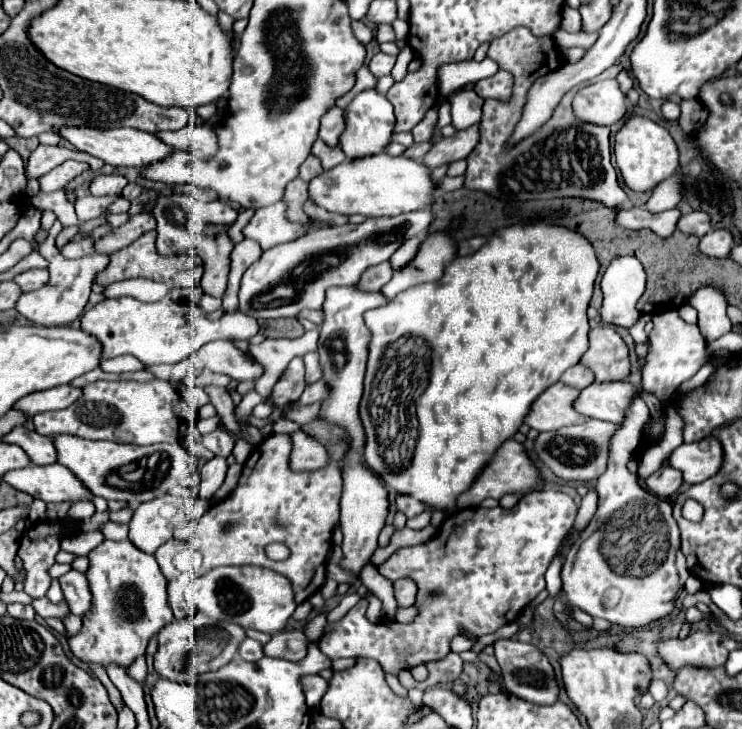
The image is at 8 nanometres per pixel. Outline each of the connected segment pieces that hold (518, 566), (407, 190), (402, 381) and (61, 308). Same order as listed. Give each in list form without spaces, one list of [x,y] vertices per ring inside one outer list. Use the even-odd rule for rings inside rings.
[[[541,489],[523,495],[519,503],[511,509],[469,507],[461,511],[461,523],[457,523],[455,517],[447,517],[439,529],[439,535],[435,535],[425,543],[397,549],[383,565],[378,567],[379,573],[392,582],[396,581],[398,576],[417,579],[415,607],[419,613],[415,621],[407,625],[397,621],[371,623],[365,615],[368,601],[361,599],[347,612],[347,615],[343,615],[331,626],[331,630],[319,639],[317,643],[319,649],[329,659],[341,659],[341,657],[377,659],[383,671],[391,675],[399,675],[401,671],[411,671],[417,665],[427,665],[445,659],[451,653],[451,639],[455,635],[459,635],[461,631],[469,631],[475,635],[497,631],[499,627],[515,621],[521,615],[523,607],[531,603],[545,589],[545,579],[543,579],[545,569],[549,567],[561,539],[573,527],[575,515],[577,515],[577,507],[569,495],[553,489]]]
[[[377,153],[359,159],[347,159],[335,165],[329,171],[313,177],[309,181],[309,201],[317,207],[327,209],[337,215],[365,215],[365,217],[383,217],[383,215],[399,215],[421,209],[423,205],[433,201],[435,181],[443,179],[447,165],[437,167],[429,177],[429,169],[421,167],[419,161],[405,157],[391,157],[387,153]]]
[[[517,223],[511,227],[503,227],[495,231],[489,241],[467,257],[455,257],[447,267],[439,281],[433,283],[421,283],[415,287],[409,287],[407,291],[401,291],[397,297],[393,297],[387,305],[377,307],[373,311],[365,313],[365,323],[371,331],[369,341],[369,361],[367,361],[367,373],[365,373],[365,391],[359,405],[359,415],[365,427],[365,449],[363,457],[365,463],[397,493],[407,493],[423,501],[425,505],[433,505],[445,511],[453,511],[455,503],[453,499],[473,483],[477,477],[477,471],[493,457],[493,451],[497,443],[509,439],[523,423],[523,417],[527,415],[533,399],[545,391],[545,387],[559,381],[561,373],[573,367],[581,355],[587,351],[589,341],[589,323],[587,323],[587,307],[589,299],[593,295],[593,283],[599,273],[599,261],[595,257],[593,245],[581,237],[577,231],[571,231],[567,227],[559,225],[545,225],[545,223]],[[415,423],[415,437],[407,437],[409,429]]]
[[[56,220],[49,230],[47,241],[37,247],[37,251],[49,261],[49,277],[51,277],[49,285],[43,287],[43,289],[37,289],[37,291],[21,293],[21,297],[17,301],[17,311],[23,317],[27,317],[29,321],[33,321],[35,325],[43,325],[43,327],[67,327],[75,319],[79,319],[85,305],[87,305],[95,273],[101,271],[109,263],[105,255],[91,255],[91,257],[85,257],[85,259],[63,261],[63,255],[55,245],[56,237],[62,228],[60,221]]]

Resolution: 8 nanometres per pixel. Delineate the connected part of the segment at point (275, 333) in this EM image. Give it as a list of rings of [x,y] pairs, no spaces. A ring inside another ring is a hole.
[[[261,319],[259,325],[261,325],[261,331],[265,333],[265,337],[269,337],[269,339],[279,339],[279,337],[297,339],[305,333],[303,327],[297,323],[297,319],[273,319],[273,321]]]

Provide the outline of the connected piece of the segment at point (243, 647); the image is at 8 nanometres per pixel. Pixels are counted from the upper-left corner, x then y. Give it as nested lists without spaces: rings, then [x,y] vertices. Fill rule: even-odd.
[[[245,639],[241,645],[239,645],[239,655],[245,659],[245,661],[259,661],[263,657],[263,647],[261,643],[253,641],[253,639]]]

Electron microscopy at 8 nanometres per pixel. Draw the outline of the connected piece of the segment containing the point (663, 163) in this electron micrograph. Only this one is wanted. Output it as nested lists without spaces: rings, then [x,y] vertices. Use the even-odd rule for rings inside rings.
[[[633,115],[631,119],[627,119],[625,125],[617,131],[613,151],[615,151],[615,161],[621,171],[621,177],[625,185],[633,191],[651,191],[679,169],[677,145],[671,139],[669,131],[641,115]]]

